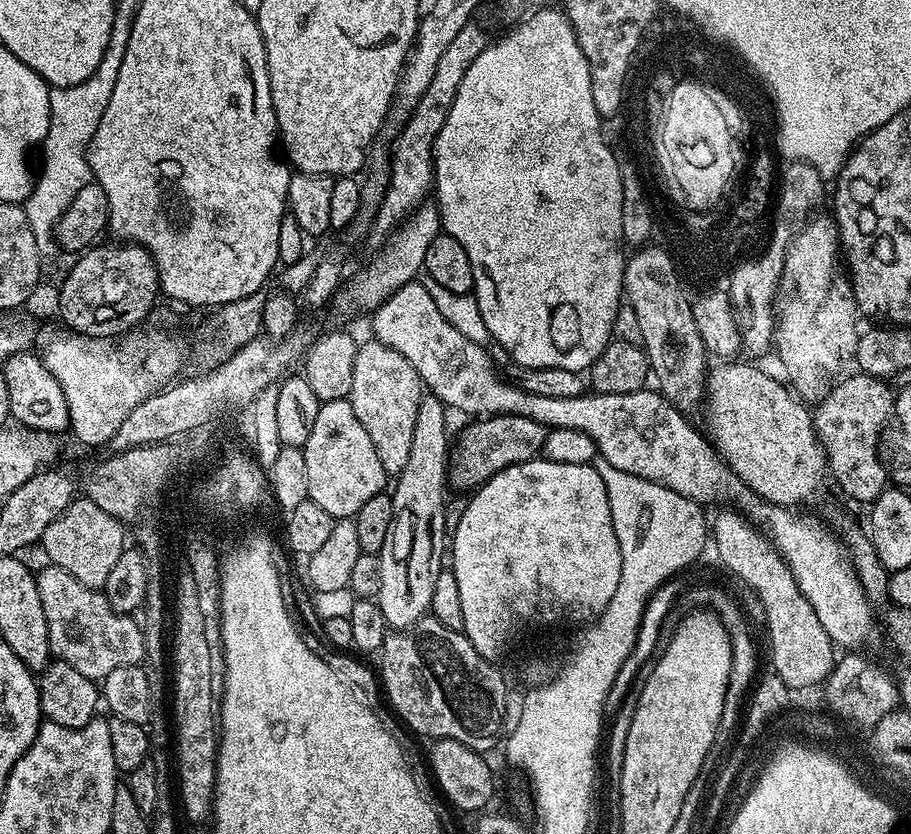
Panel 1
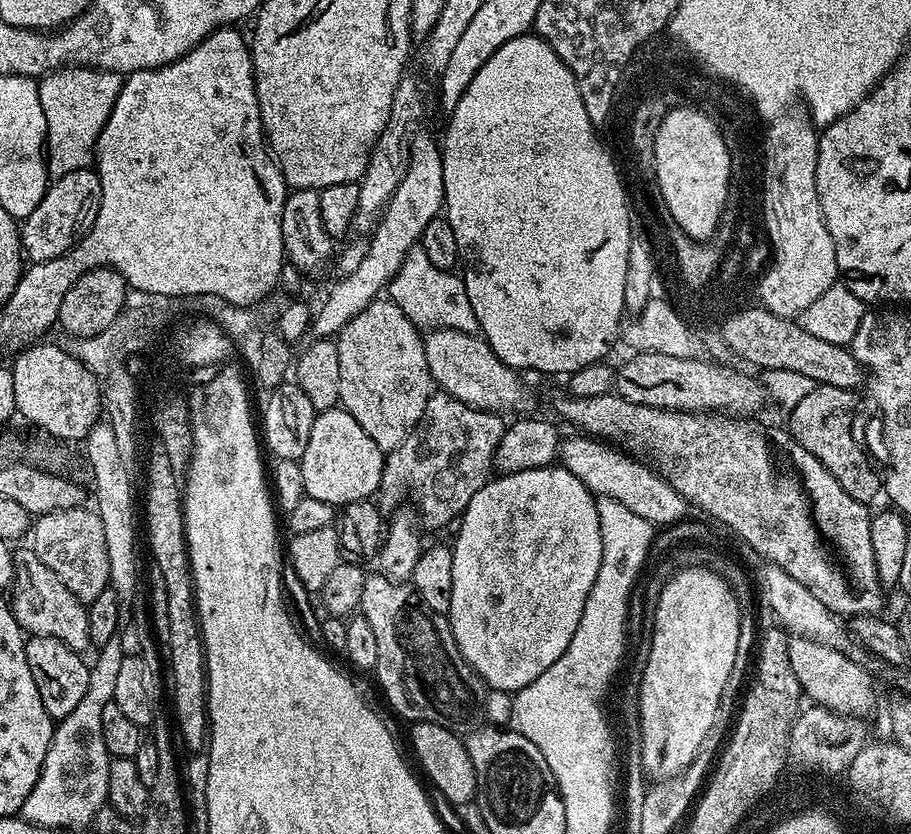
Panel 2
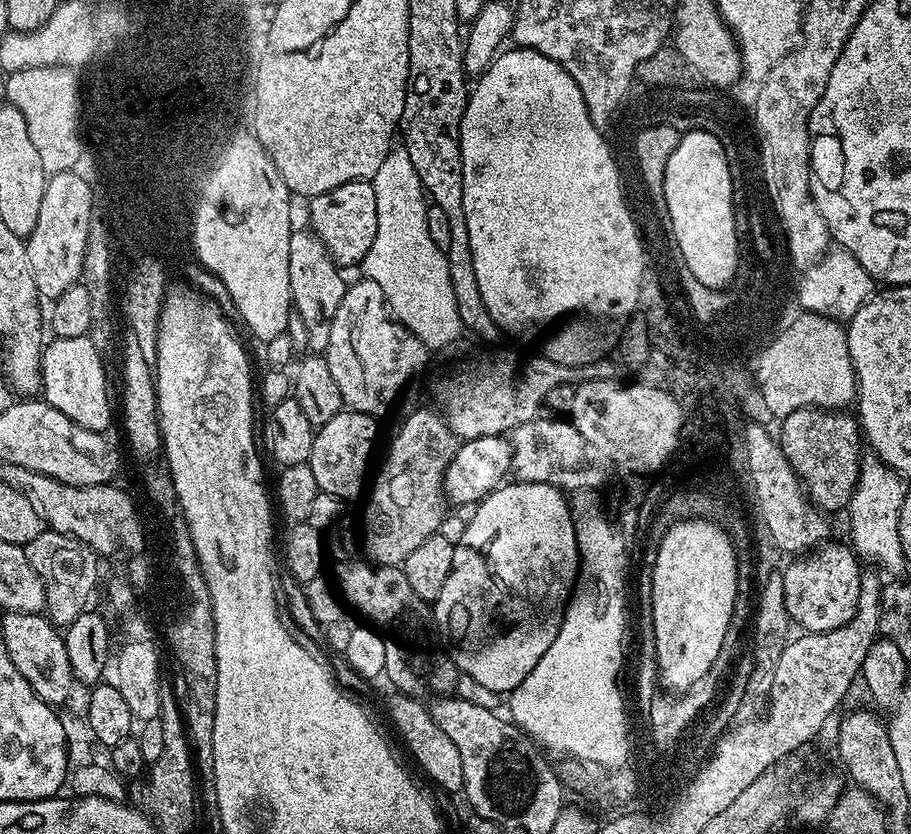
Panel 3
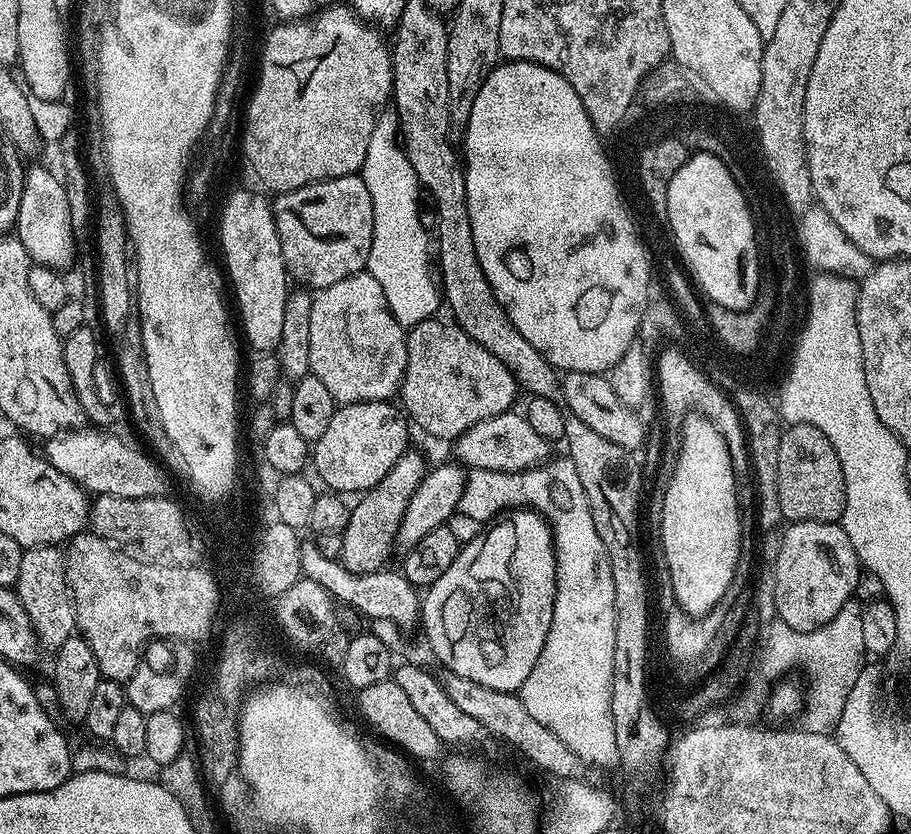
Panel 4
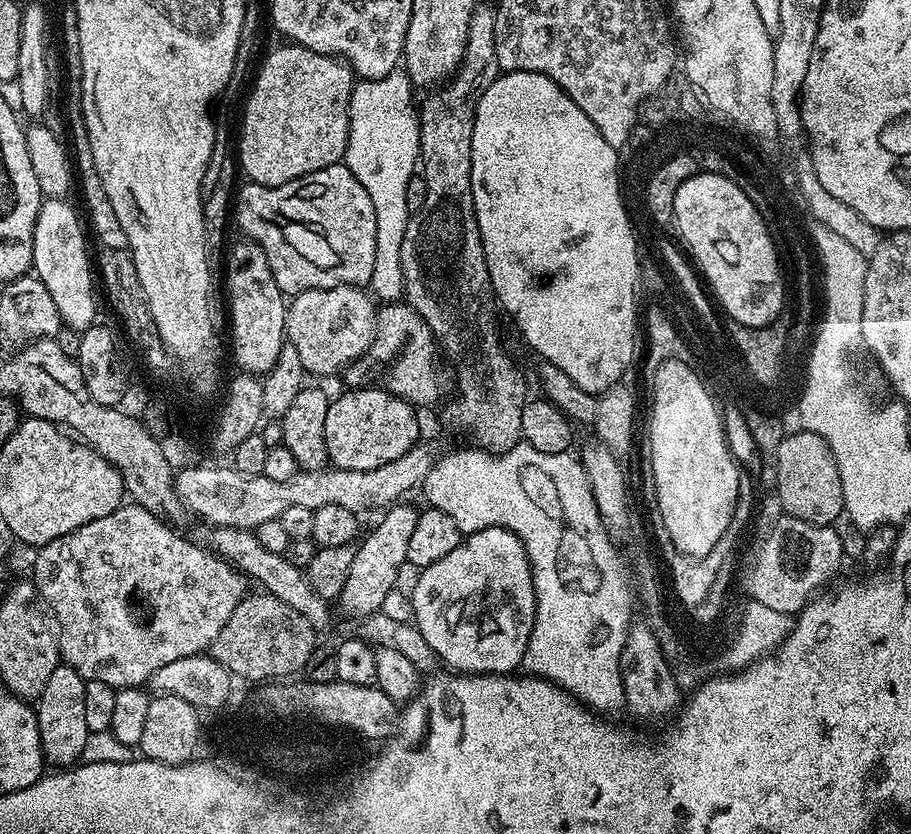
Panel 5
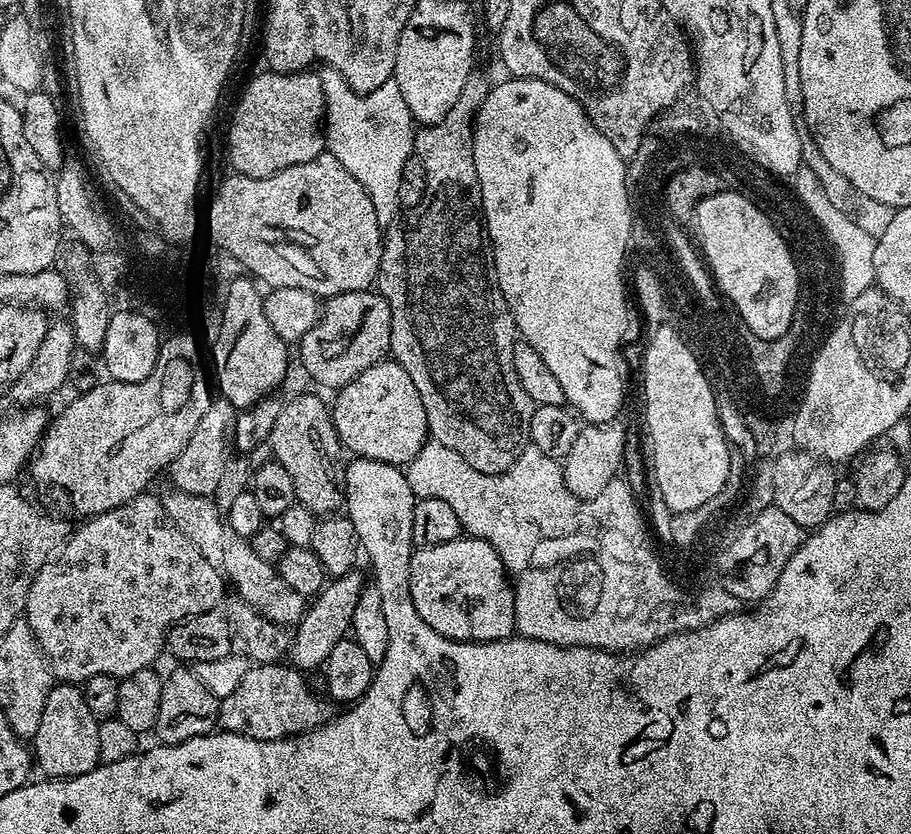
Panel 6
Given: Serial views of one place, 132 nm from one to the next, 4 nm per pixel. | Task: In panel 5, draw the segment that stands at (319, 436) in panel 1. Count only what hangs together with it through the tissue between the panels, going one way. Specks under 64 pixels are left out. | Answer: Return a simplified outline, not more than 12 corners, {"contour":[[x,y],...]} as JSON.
{"contour":[[385,388],[326,410],[333,468],[374,470],[421,439],[417,409]]}

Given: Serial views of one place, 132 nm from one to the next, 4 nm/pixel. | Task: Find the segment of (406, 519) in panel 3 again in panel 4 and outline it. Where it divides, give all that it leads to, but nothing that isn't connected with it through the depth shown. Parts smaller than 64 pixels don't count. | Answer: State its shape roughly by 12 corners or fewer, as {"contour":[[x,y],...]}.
{"contour":[[409,450],[352,505],[338,559],[381,571],[426,471]]}

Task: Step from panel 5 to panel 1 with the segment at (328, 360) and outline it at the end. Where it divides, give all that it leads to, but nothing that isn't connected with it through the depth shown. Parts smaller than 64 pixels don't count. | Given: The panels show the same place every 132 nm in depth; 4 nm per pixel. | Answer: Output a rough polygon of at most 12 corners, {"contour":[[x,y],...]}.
{"contour":[[379,340],[361,343],[348,399],[389,477],[410,459],[422,385]]}

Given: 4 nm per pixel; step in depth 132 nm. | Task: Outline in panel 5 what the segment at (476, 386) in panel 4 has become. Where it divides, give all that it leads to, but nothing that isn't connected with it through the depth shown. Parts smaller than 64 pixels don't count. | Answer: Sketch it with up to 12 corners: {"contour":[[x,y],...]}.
{"contour":[[407,302],[377,311],[376,337],[343,369],[349,389],[439,405],[437,342]]}

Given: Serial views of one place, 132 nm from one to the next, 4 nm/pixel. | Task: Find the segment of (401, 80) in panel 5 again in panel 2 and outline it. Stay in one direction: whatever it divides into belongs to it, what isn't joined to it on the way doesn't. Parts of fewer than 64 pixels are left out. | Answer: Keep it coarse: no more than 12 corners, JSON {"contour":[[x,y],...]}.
{"contour":[[409,249],[386,292],[417,329],[480,331],[463,279]]}

